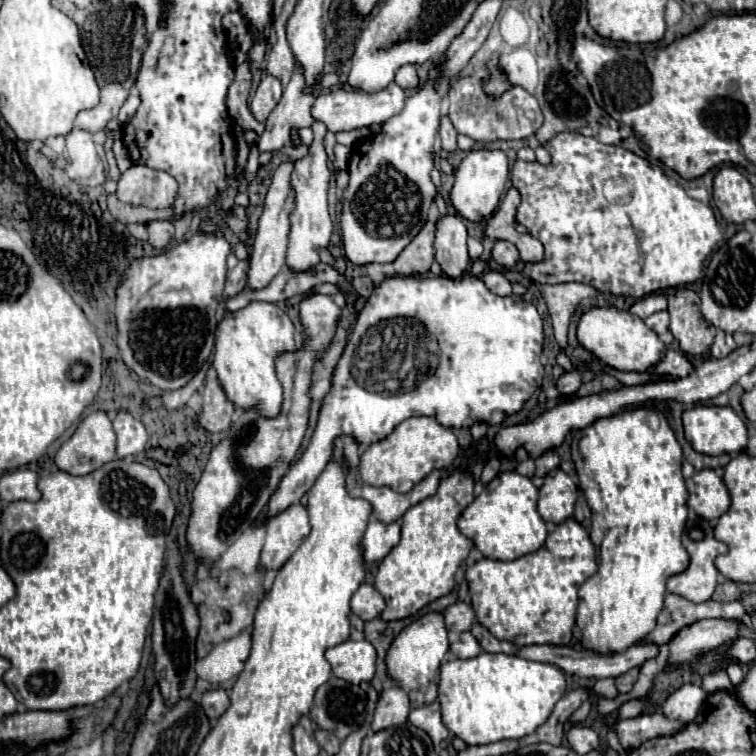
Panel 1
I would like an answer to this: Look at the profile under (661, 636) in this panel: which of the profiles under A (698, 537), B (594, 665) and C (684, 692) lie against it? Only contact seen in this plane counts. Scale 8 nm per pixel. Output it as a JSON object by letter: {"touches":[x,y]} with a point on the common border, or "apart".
{"A":{"touches":[687,599]},"B":{"touches":[652,642]},"C":"apart"}

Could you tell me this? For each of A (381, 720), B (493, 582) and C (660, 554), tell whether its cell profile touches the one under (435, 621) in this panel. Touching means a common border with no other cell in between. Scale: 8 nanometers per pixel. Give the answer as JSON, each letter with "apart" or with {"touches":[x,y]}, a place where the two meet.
{"A":{"touches":[407,694]},"B":"apart","C":"apart"}

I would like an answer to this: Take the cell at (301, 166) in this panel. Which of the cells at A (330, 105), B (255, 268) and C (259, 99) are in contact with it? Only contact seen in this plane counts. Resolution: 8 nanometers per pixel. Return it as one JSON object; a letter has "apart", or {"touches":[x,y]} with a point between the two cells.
{"A":{"touches":[323,123]},"B":{"touches":[289,212]},"C":"apart"}

